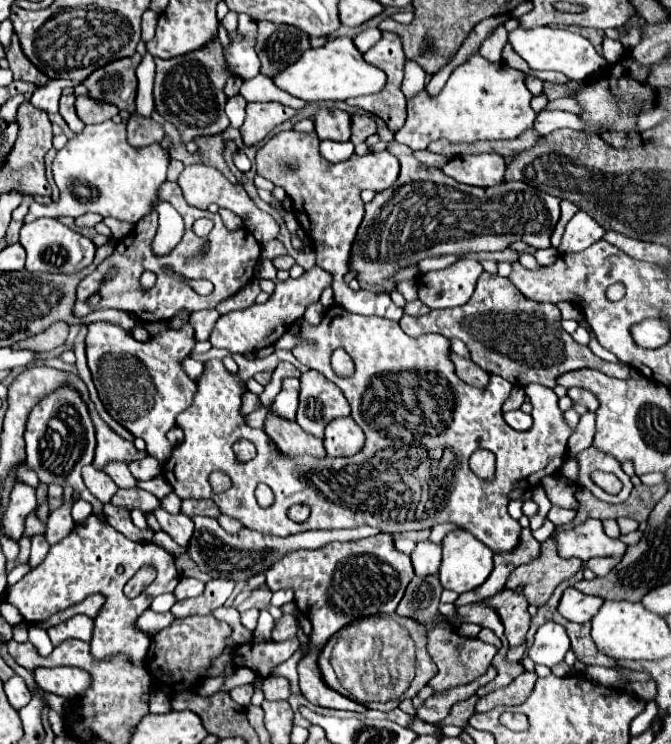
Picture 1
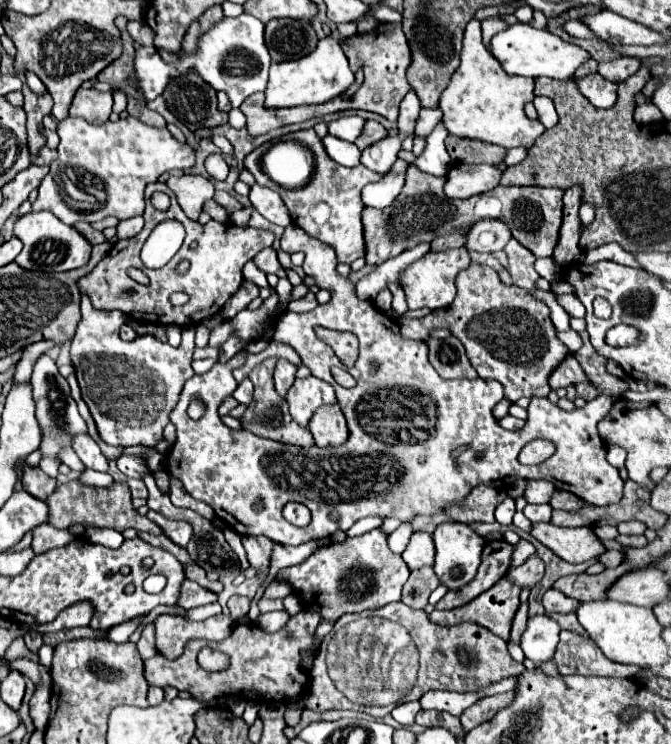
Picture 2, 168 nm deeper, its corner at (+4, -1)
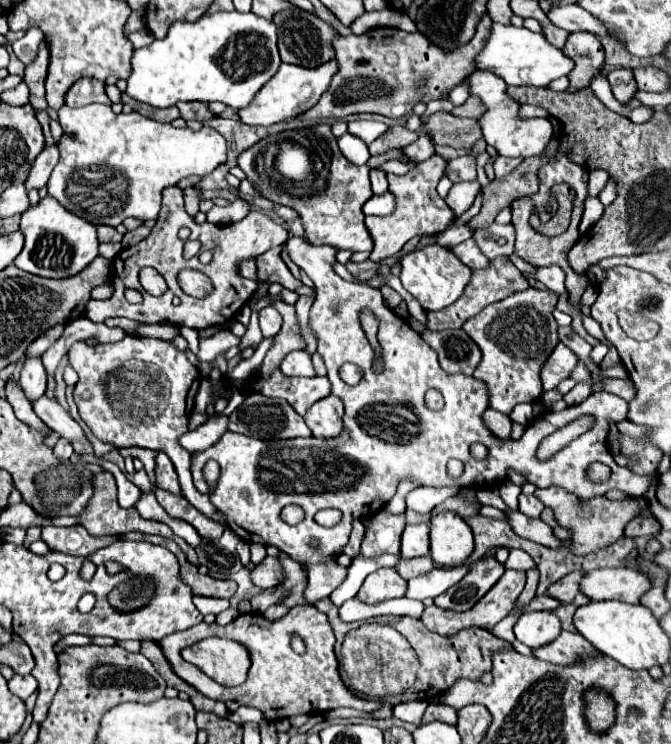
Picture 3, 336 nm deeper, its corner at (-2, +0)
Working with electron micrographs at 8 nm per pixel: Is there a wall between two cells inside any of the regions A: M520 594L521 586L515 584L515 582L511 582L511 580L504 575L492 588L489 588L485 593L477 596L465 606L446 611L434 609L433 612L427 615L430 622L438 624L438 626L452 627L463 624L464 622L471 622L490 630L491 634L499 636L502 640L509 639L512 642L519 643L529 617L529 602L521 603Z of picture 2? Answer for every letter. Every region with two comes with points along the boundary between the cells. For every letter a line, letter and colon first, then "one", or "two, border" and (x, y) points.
A: two, border (521, 603), (510, 622), (509, 638)

